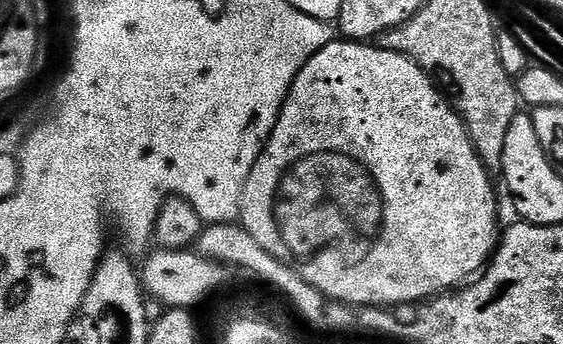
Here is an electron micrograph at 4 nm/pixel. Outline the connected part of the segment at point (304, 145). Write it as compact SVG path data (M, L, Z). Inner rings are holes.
M335 41L329 43L324 49L320 49L320 53L316 53L307 61L304 69L300 69L300 73L294 79L294 84L290 86L290 92L284 101L282 112L272 129L270 139L266 143L266 148L260 153L260 157L252 169L252 173L244 185L244 189L242 190L242 213L240 216L241 226L245 227L248 233L252 233L252 237L256 237L256 241L268 254L276 257L282 263L287 263L300 278L308 281L308 285L312 285L320 294L325 295L328 299L336 299L339 303L348 303L354 307L385 307L393 309L402 303L421 303L433 299L436 295L449 293L461 288L467 281L473 280L485 268L486 264L490 262L490 256L493 255L495 247L498 246L500 238L500 226L498 227L498 195L494 192L493 181L490 180L491 172L488 170L486 164L483 163L482 158L474 152L474 146L472 145L470 134L464 125L464 121L458 116L457 111L454 110L453 102L447 96L445 99L438 92L437 86L439 87L439 84L431 78L419 63L412 61L406 55L389 51L370 41Z

